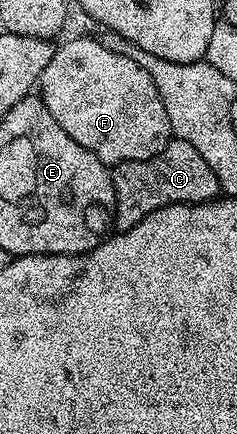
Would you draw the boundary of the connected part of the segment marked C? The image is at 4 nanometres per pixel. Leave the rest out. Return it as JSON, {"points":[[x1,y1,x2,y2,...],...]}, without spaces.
{"points":[[177,138,169,140,161,152,154,154,154,158,122,162,111,169,111,174,116,195,116,232,138,226,146,214,154,214,154,210,159,208,175,204,206,204,221,195,218,178,210,170,209,163,190,142]]}

